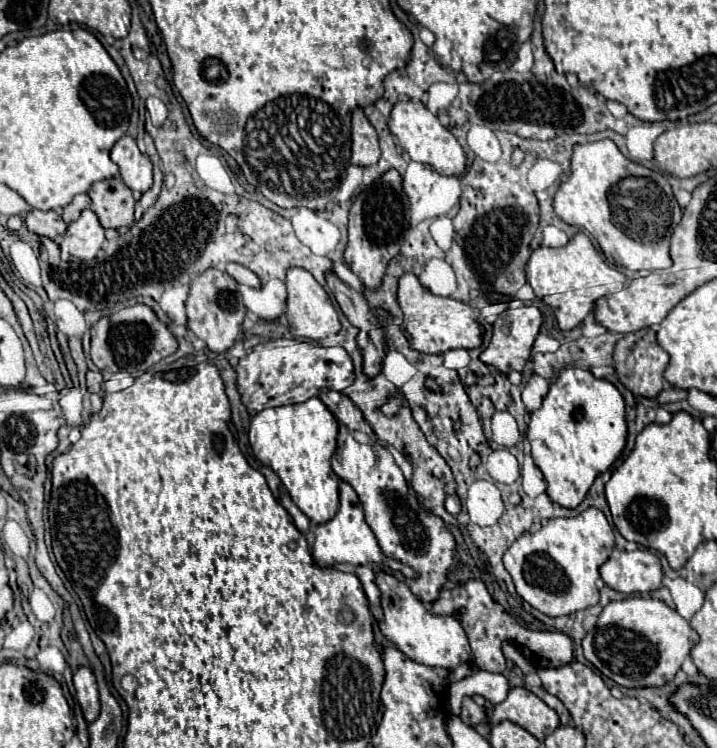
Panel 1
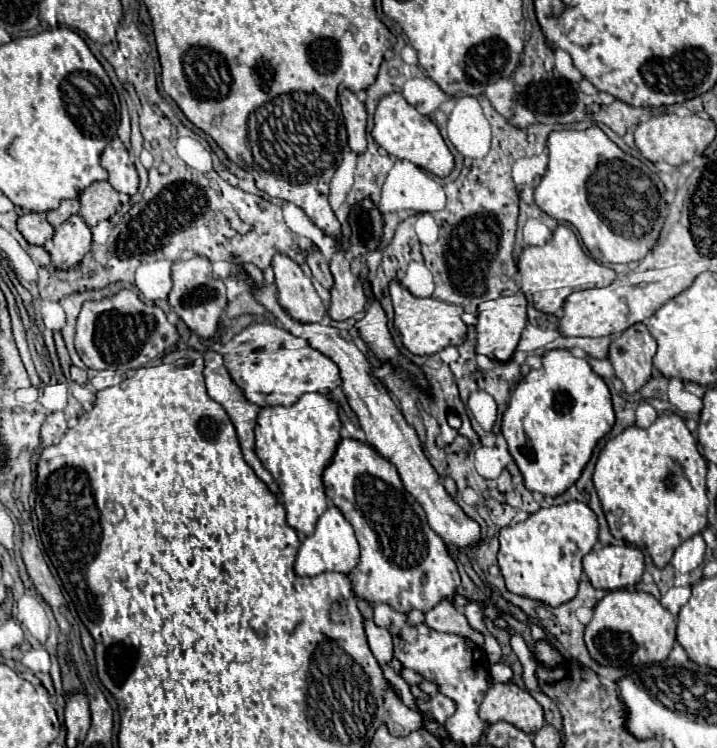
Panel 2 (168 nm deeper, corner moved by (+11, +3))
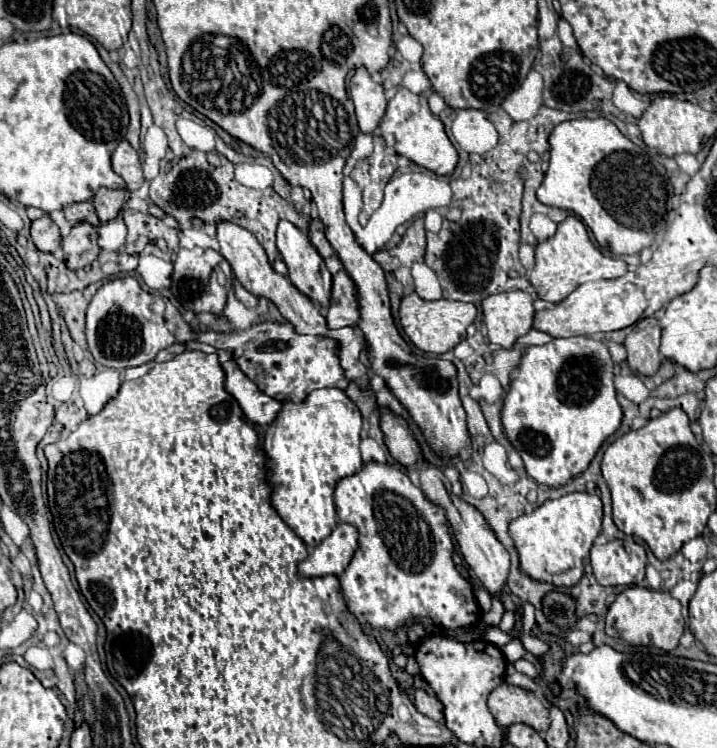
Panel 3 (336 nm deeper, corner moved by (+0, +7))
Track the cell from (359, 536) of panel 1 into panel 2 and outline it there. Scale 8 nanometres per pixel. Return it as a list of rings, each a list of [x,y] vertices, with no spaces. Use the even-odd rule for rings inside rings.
[[[330,506],[320,516],[316,530],[302,540],[302,546],[296,556],[294,572],[298,576],[318,576],[328,570],[348,574],[358,564],[358,560],[360,560],[360,544],[352,532],[352,524],[348,524],[348,520],[344,520],[344,516],[340,516],[340,508]]]

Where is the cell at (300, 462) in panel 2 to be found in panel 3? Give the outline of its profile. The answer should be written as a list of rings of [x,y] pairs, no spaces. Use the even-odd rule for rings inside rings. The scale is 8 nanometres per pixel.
[[[337,388],[315,390],[301,404],[283,402],[277,418],[265,432],[263,454],[267,458],[265,478],[271,484],[271,506],[311,548],[327,538],[337,524],[333,504],[337,482],[363,468],[359,432],[361,414],[351,410],[351,400]]]

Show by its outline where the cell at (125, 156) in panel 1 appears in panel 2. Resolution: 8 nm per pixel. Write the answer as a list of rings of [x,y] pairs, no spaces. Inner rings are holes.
[[[116,136],[102,152],[102,166],[108,170],[108,182],[114,186],[114,190],[124,192],[128,196],[138,192],[138,172],[134,162],[128,156],[126,146]]]

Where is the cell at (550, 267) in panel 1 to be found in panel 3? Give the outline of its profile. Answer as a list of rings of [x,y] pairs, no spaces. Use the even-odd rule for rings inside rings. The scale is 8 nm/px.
[[[567,216],[563,222],[557,224],[557,232],[549,240],[535,246],[535,268],[529,272],[529,282],[535,286],[537,296],[541,300],[557,304],[583,282],[601,278],[619,278],[625,272],[627,264],[621,258],[603,256],[589,240],[583,222],[575,216]]]

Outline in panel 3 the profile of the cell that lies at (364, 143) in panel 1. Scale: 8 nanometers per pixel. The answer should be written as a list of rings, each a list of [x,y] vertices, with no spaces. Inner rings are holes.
[[[361,66],[351,78],[349,92],[355,102],[355,114],[357,114],[361,132],[371,134],[379,126],[379,120],[383,118],[387,108],[383,84]]]

